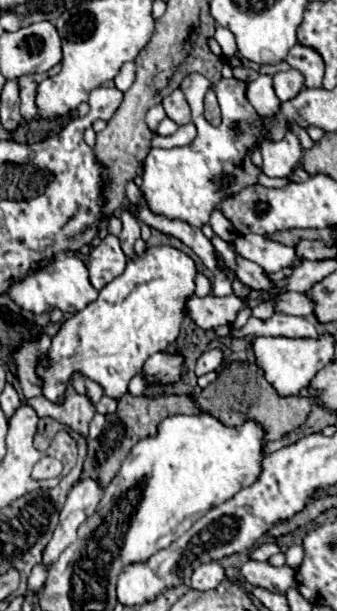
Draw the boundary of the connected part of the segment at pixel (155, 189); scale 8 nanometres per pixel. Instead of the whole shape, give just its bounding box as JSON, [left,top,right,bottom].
[140,74,261,226]

